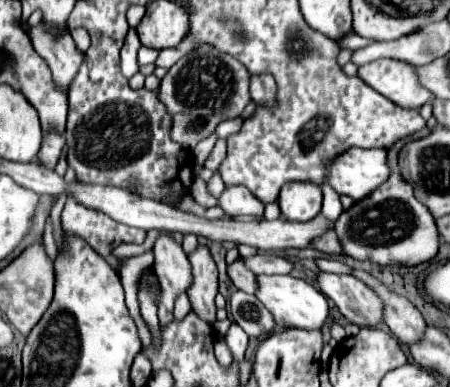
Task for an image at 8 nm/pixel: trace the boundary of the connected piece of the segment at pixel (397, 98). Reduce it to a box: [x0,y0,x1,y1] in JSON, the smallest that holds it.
[358,59,432,109]

